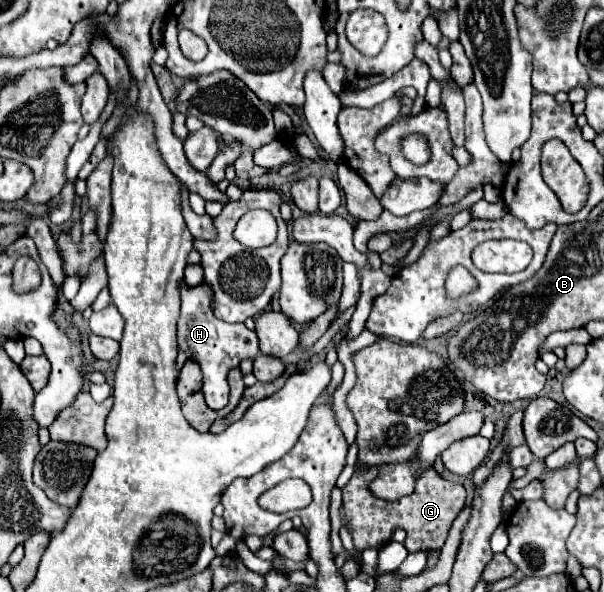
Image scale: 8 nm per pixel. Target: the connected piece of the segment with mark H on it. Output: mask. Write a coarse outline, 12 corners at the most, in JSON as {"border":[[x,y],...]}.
{"border":[[180,284],[178,348],[202,370],[212,410],[228,404],[228,372],[256,358],[246,324],[214,316],[208,284]]}

